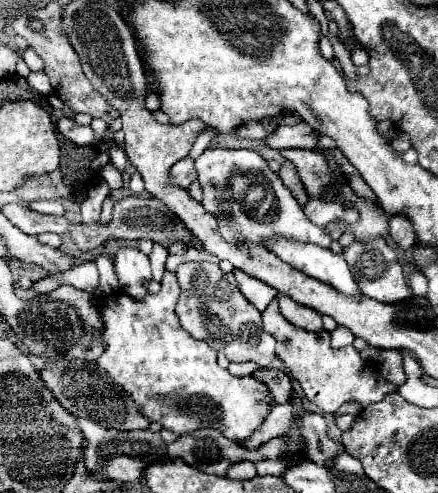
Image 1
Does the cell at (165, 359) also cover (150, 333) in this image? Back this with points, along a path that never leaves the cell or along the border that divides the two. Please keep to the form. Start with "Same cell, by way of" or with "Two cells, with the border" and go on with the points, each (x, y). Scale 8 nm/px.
Same cell, by way of (160, 365)

